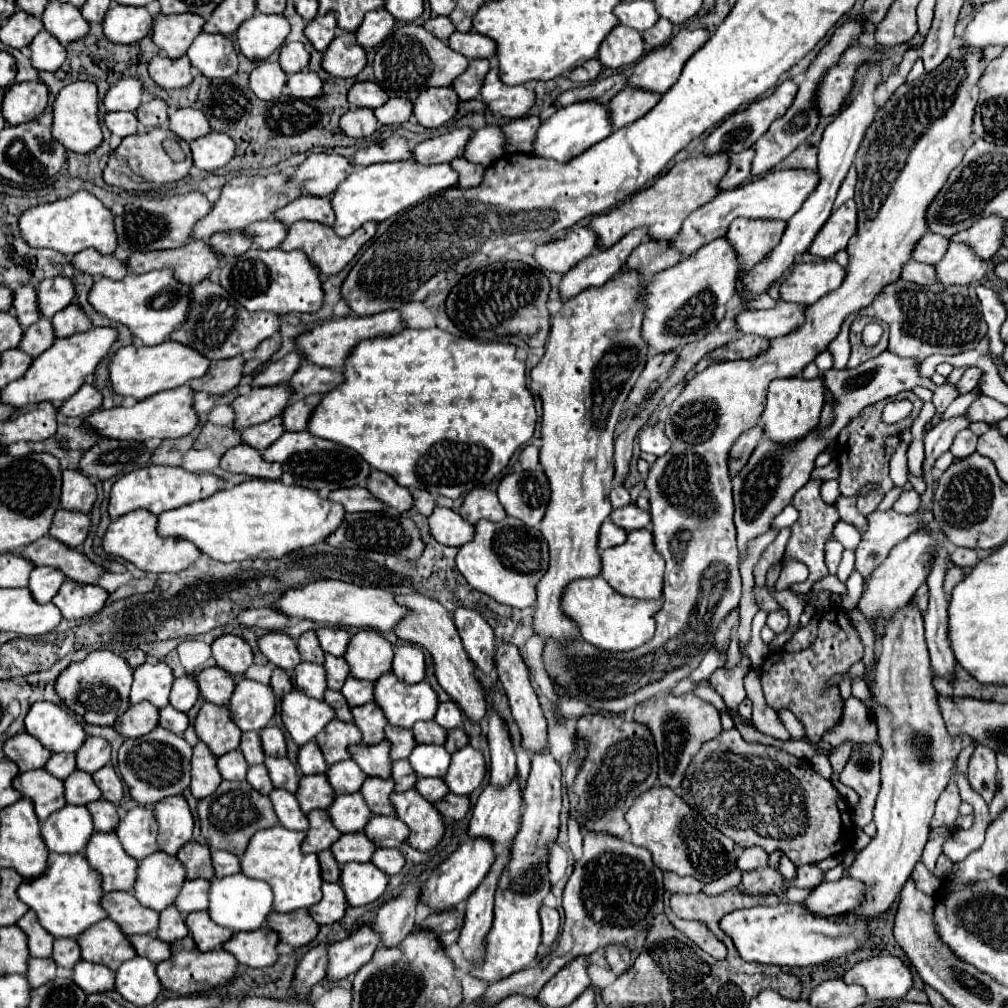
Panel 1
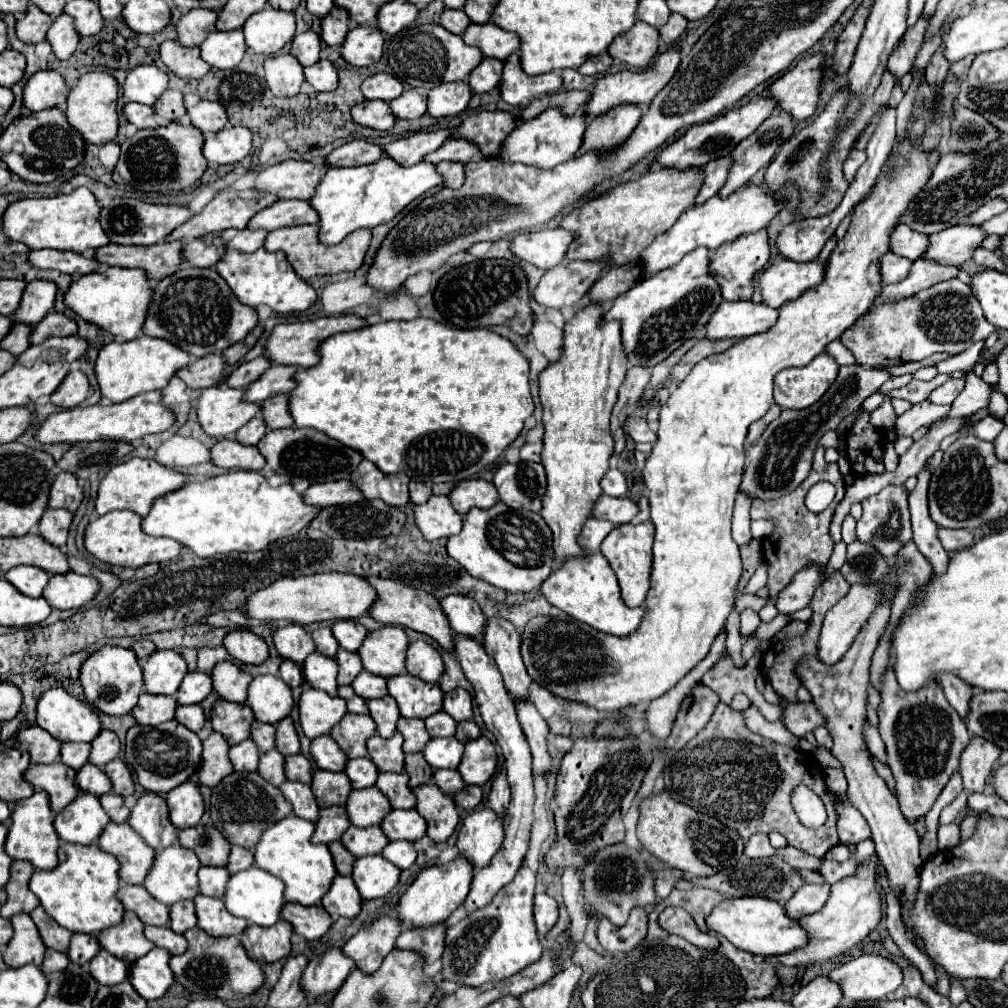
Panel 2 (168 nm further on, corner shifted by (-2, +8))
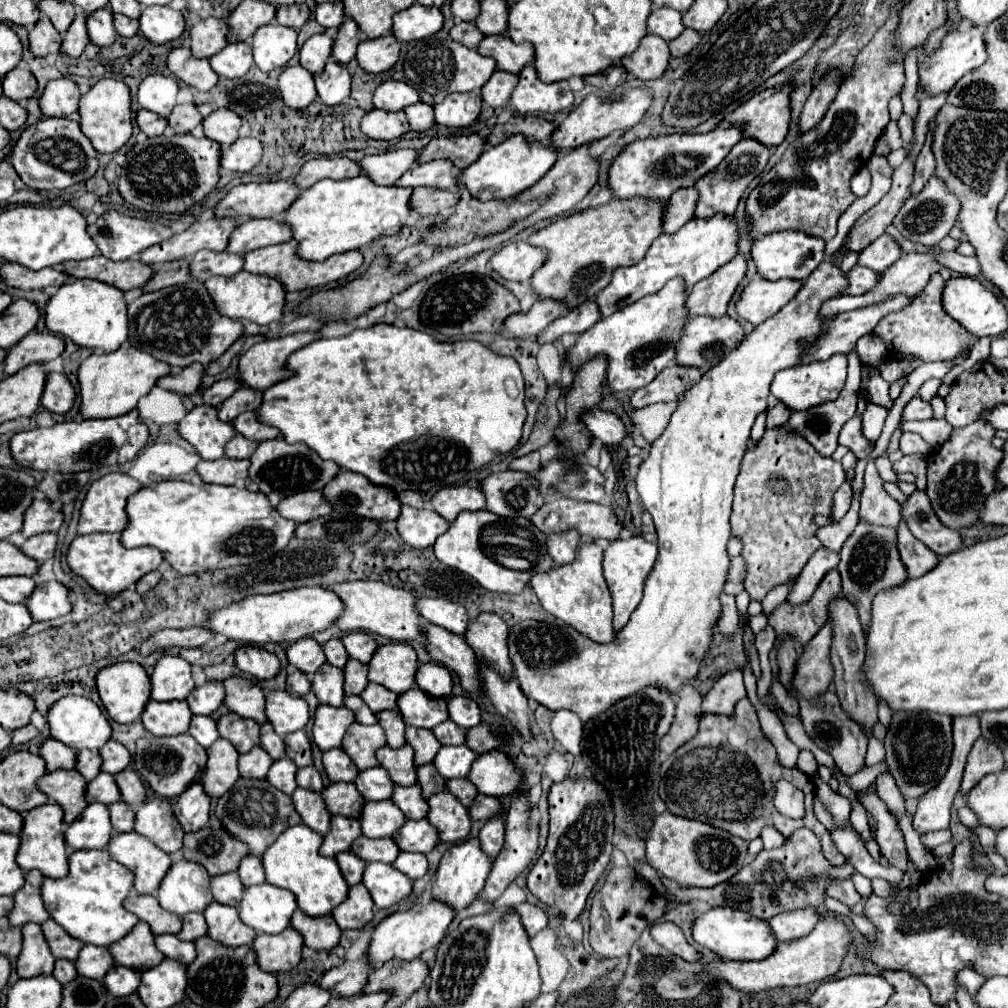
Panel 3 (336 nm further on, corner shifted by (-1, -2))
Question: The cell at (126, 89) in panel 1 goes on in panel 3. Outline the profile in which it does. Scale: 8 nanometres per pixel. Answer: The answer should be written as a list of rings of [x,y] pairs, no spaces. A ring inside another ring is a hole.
[[[153,74],[153,76],[143,78],[139,92],[137,92],[137,102],[145,110],[151,110],[159,116],[169,116],[171,108],[175,106],[177,90],[179,86],[175,78]]]

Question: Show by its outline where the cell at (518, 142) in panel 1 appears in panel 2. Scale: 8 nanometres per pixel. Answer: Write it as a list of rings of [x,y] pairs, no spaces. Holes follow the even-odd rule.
[[[480,112],[464,118],[464,122],[452,130],[450,138],[464,138],[476,144],[484,158],[492,158],[514,126],[516,118],[508,112]]]

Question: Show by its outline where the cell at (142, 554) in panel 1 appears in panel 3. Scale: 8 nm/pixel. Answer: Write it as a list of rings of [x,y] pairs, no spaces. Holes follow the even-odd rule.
[[[99,532],[99,534],[87,534],[87,536],[77,536],[67,552],[67,562],[73,568],[75,574],[83,576],[97,592],[105,594],[119,594],[127,586],[135,584],[141,576],[153,572],[159,568],[163,562],[163,554],[157,552],[157,548],[125,548],[121,544],[121,534],[109,534],[109,532]]]

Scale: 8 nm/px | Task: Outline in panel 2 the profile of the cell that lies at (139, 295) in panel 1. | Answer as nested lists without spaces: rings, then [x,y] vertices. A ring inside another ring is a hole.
[[[102,268],[98,272],[80,276],[72,280],[68,290],[64,292],[64,306],[78,314],[88,324],[94,324],[112,336],[120,336],[124,340],[134,340],[142,334],[142,324],[146,318],[146,310],[152,298],[152,284],[148,282],[144,270],[130,268]]]

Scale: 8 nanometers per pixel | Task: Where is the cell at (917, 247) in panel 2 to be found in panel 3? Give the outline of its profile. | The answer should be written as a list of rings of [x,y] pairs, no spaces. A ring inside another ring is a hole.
[[[883,234],[883,236],[879,236],[873,244],[869,244],[859,254],[859,262],[857,264],[873,268],[875,272],[883,272],[885,268],[889,268],[891,264],[895,264],[901,256],[903,256],[901,244],[893,236]]]

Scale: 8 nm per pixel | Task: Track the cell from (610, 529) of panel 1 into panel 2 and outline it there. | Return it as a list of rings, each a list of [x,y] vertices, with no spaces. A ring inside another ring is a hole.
[[[588,518],[588,522],[582,526],[582,532],[580,532],[580,538],[578,538],[582,550],[586,550],[586,552],[598,552],[600,542],[610,534],[612,528],[614,528],[612,522]]]

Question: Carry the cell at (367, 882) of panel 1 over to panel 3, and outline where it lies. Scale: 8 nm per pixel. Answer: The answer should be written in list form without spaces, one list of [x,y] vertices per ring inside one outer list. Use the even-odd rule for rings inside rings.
[[[371,862],[365,866],[363,884],[377,908],[389,908],[411,892],[411,880],[391,864]]]

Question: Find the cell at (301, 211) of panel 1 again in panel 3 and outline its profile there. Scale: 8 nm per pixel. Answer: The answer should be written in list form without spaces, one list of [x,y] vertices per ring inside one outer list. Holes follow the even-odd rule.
[[[277,218],[243,220],[231,234],[227,252],[251,252],[271,244],[283,244],[293,238],[291,228]]]

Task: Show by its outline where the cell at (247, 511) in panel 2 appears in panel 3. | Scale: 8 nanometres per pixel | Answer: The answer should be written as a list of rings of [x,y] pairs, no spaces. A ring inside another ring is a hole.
[[[189,482],[149,484],[129,498],[127,514],[129,526],[121,534],[121,542],[127,548],[153,546],[161,550],[163,558],[181,574],[253,564],[267,558],[269,552],[283,550],[297,528],[293,520],[279,516],[263,492],[221,484],[201,484],[201,488]]]

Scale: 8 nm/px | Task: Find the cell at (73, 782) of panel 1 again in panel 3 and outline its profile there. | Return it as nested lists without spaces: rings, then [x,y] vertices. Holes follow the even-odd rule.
[[[101,772],[87,784],[87,790],[85,790],[85,802],[87,804],[93,804],[93,802],[113,804],[119,798],[121,798],[119,796],[119,788],[117,788],[117,784],[115,784],[111,774]]]

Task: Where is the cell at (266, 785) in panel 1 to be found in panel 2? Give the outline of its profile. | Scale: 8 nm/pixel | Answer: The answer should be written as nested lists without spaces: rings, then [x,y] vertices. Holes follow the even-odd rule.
[[[270,750],[268,754],[262,754],[262,756],[260,756],[258,772],[260,772],[262,778],[266,778],[270,784],[280,786],[282,782],[286,782],[286,774],[284,774],[284,756],[280,756],[278,750]]]

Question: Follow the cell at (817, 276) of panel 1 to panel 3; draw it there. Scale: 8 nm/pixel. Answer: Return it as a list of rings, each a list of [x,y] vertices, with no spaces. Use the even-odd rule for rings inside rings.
[[[755,276],[741,292],[737,312],[753,326],[757,326],[763,320],[775,316],[785,304],[789,304],[801,286],[801,280],[765,280],[761,276]]]

